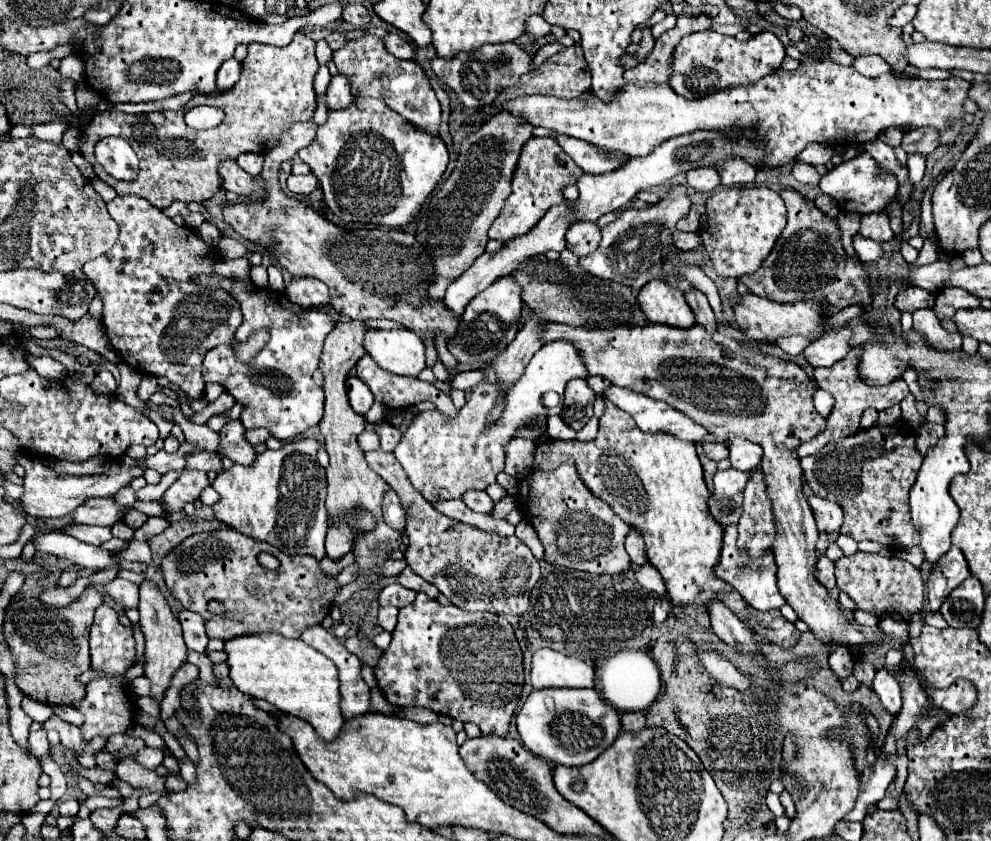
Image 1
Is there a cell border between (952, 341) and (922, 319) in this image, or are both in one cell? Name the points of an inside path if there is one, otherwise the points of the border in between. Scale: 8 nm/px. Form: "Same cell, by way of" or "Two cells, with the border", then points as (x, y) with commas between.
Same cell, by way of (936, 334)

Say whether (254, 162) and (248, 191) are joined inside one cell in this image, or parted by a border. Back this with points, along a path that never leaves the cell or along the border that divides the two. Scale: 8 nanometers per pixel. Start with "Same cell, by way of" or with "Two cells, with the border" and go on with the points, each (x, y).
Two cells, with the border (236, 161), (236, 163), (245, 172), (247, 172), (247, 174), (250, 174), (254, 177)

